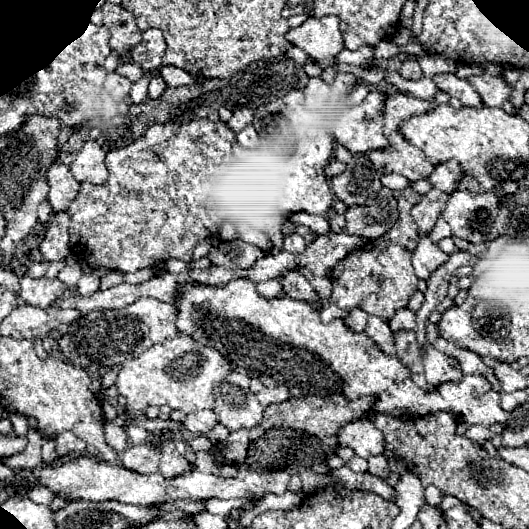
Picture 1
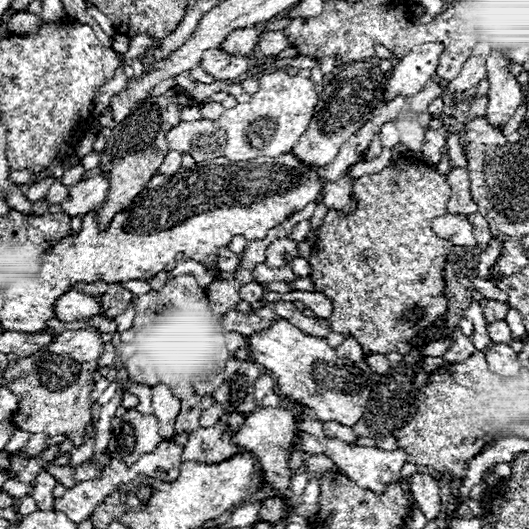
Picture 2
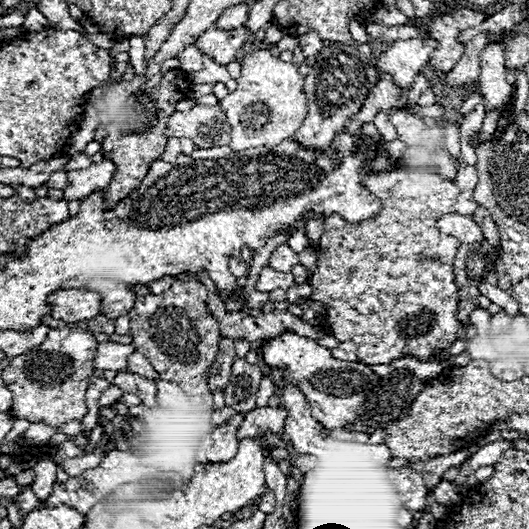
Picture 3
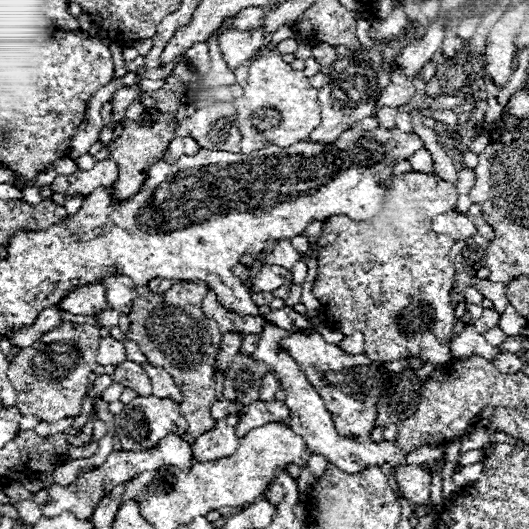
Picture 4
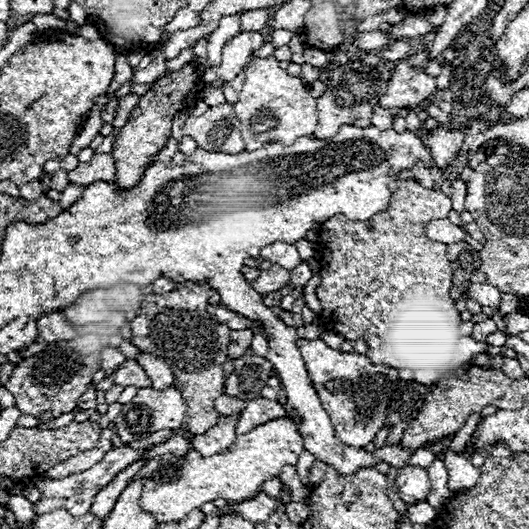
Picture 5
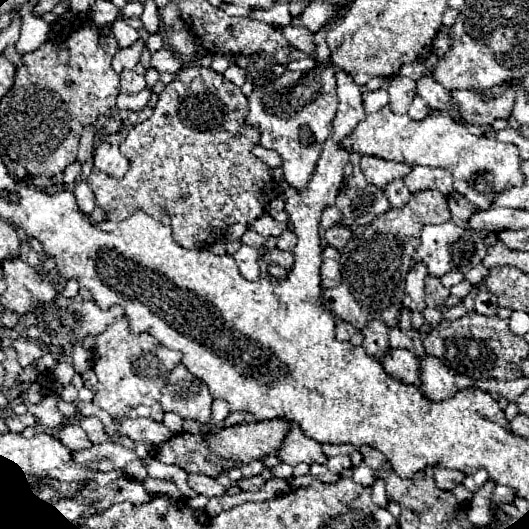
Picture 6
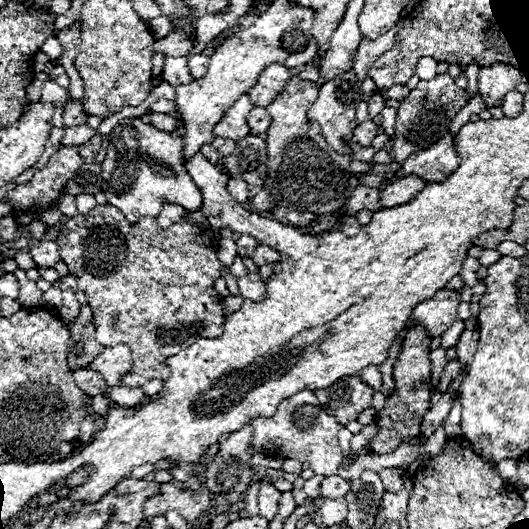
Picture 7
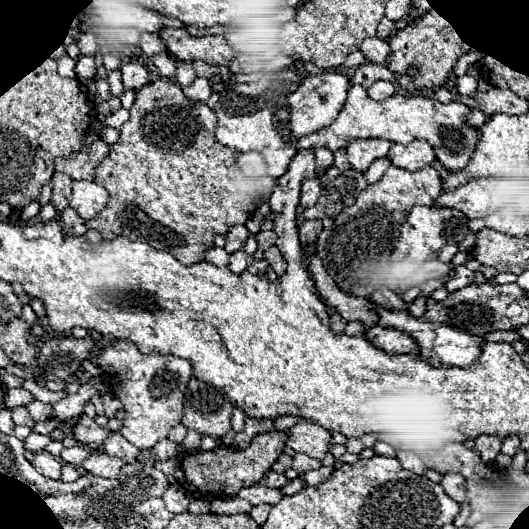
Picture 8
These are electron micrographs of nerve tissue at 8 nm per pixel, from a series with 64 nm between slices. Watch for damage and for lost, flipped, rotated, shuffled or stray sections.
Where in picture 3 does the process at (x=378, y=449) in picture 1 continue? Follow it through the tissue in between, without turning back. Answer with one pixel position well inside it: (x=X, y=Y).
(x=81, y=183)

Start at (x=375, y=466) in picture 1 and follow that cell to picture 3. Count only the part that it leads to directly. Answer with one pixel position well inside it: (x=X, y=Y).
(x=59, y=179)

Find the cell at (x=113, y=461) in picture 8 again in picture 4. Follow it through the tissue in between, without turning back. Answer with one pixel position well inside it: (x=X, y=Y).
(x=252, y=18)

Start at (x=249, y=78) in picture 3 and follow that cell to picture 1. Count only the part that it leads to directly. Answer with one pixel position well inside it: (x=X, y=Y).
(x=182, y=372)

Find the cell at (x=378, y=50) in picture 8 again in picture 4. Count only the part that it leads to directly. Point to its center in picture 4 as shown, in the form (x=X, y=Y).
(x=254, y=517)

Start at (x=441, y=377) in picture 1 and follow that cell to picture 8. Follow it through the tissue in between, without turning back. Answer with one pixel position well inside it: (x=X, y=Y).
(x=391, y=340)

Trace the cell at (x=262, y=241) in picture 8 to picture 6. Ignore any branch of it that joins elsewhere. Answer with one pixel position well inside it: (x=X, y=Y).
(x=287, y=241)

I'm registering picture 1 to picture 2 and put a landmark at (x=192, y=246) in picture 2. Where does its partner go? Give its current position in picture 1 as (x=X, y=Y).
(x=309, y=316)

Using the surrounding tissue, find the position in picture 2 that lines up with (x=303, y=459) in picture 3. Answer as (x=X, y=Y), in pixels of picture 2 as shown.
(x=315, y=461)

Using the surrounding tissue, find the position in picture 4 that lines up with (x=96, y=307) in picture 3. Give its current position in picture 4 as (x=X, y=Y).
(x=99, y=301)

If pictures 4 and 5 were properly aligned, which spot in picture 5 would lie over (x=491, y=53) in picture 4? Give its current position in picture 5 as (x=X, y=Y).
(x=501, y=58)

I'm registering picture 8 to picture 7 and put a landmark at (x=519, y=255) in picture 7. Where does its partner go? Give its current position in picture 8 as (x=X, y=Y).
(x=416, y=474)

